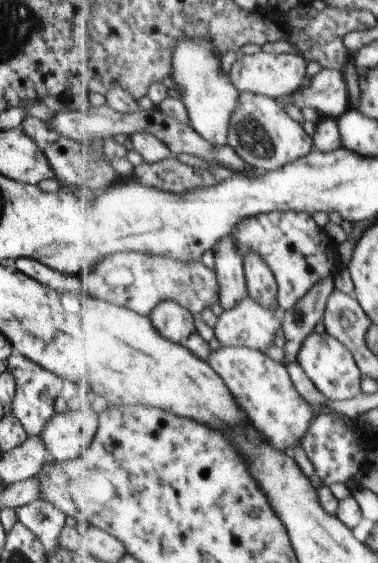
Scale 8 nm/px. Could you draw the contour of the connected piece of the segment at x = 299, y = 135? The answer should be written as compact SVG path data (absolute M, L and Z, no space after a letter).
M242 91L240 108L235 112L235 120L230 131L229 144L251 166L262 172L282 170L314 151L315 137L310 136L304 126L284 110L284 103L271 96Z

